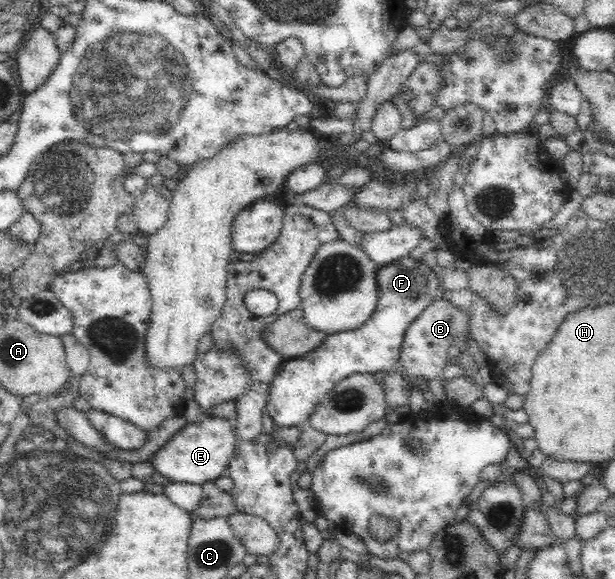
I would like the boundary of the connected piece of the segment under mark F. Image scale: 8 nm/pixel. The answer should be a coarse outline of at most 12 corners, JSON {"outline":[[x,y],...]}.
{"outline":[[379,266],[378,301],[356,330],[285,360],[265,409],[307,423],[355,373],[396,370],[405,332],[439,298],[432,268]]}

